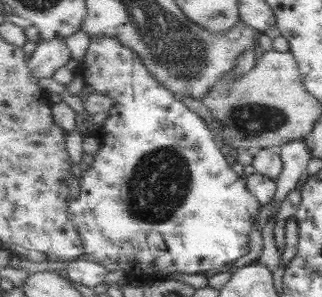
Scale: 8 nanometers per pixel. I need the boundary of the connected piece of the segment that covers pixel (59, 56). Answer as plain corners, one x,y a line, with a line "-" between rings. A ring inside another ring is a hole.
64,39
40,41
30,56
31,72
38,78
52,78
57,68
71,59

